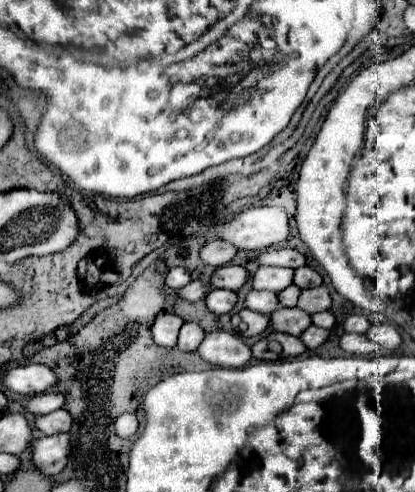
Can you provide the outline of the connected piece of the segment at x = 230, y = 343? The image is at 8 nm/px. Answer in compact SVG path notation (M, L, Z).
M227 331L207 333L197 351L207 363L217 367L243 367L251 359L251 349L241 337Z

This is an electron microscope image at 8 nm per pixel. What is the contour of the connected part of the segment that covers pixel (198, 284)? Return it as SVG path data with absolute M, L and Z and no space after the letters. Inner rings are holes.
M195 279L195 281L191 281L189 285L185 285L183 289L179 289L177 293L179 293L179 297L183 297L185 301L201 301L201 299L207 297L209 291L211 291L211 285L203 283L201 279Z

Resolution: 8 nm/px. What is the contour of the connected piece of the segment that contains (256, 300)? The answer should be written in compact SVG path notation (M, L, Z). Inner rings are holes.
M249 291L247 299L245 299L245 307L263 315L271 315L273 311L277 311L281 305L277 301L277 295L273 291Z

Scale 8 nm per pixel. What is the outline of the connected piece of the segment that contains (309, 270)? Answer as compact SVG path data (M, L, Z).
M305 265L305 267L299 267L299 269L295 271L295 279L293 279L293 283L295 283L297 287L301 287L301 289L319 287L319 285L321 285L321 275L319 275L313 267Z

